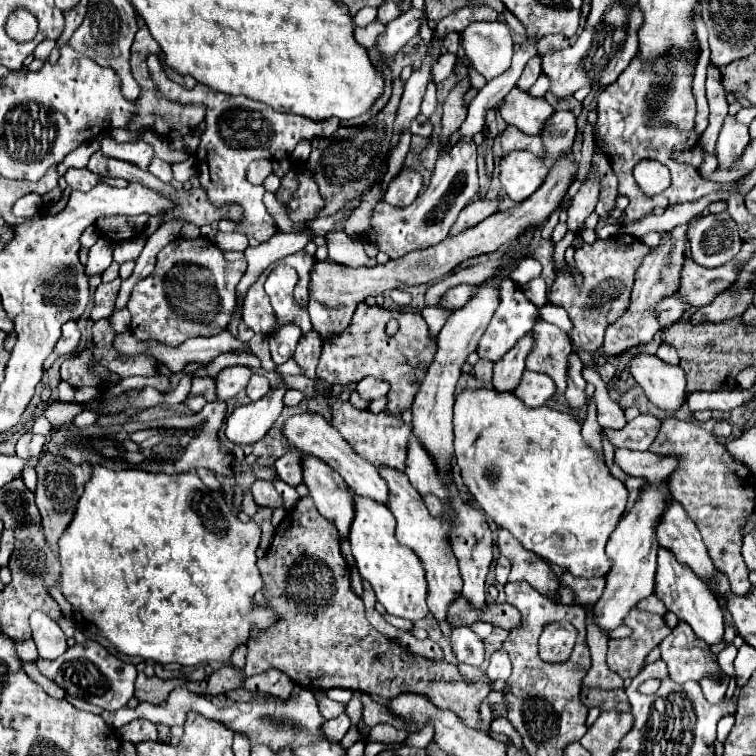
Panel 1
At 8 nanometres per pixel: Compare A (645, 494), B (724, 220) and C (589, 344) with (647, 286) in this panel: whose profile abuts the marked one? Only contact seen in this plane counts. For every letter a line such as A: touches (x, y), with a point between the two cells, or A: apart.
A: apart
B: touches (687, 233)
C: touches (629, 298)

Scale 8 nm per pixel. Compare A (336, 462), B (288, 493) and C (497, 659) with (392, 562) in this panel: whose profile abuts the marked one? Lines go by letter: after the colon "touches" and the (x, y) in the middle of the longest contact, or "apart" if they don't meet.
A: touches (371, 499)
B: apart
C: apart

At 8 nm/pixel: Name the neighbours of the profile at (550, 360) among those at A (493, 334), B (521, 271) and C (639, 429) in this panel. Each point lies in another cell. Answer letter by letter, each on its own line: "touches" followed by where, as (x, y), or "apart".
A: touches (534, 324)
B: apart
C: apart

